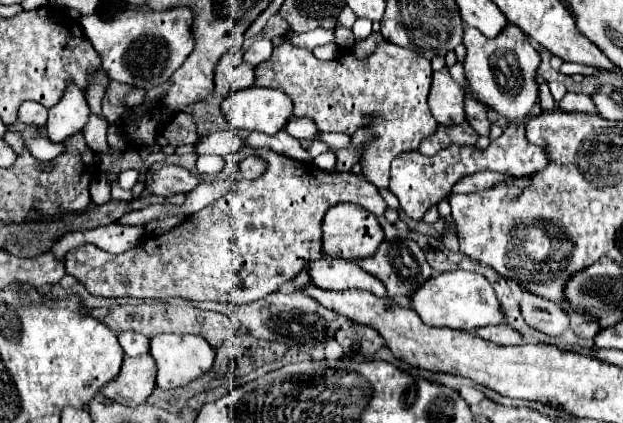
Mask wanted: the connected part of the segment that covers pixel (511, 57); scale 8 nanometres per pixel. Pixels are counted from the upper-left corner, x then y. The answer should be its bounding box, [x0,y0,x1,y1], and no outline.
[463,23,541,121]

